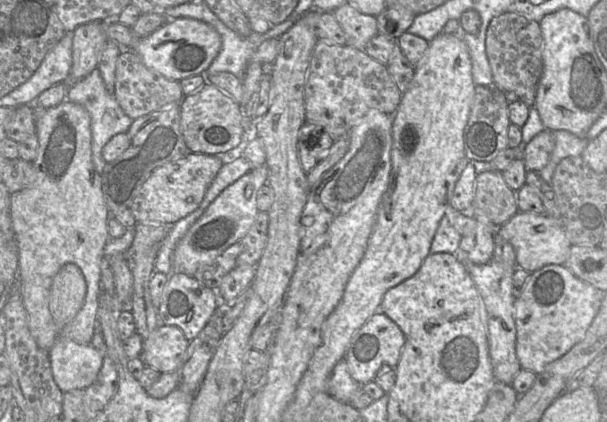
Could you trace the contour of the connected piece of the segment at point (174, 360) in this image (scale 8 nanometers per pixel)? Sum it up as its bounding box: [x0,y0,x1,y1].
[140,323,189,373]

